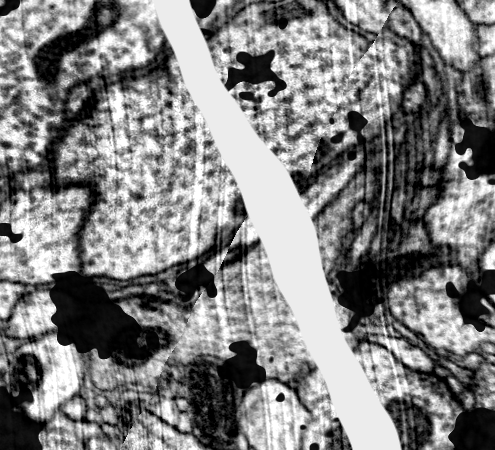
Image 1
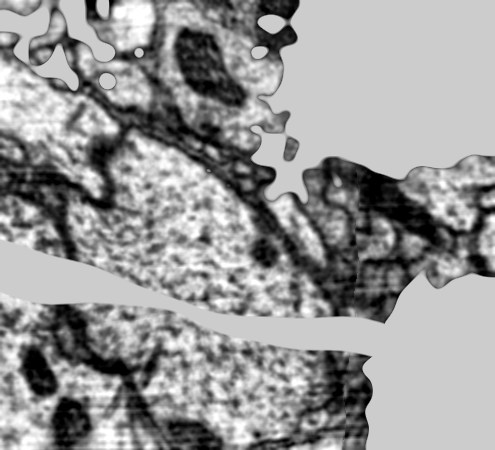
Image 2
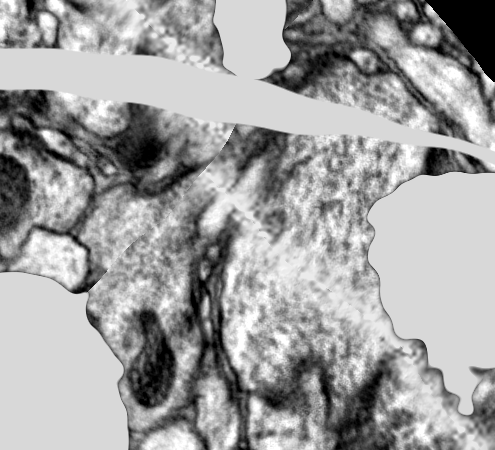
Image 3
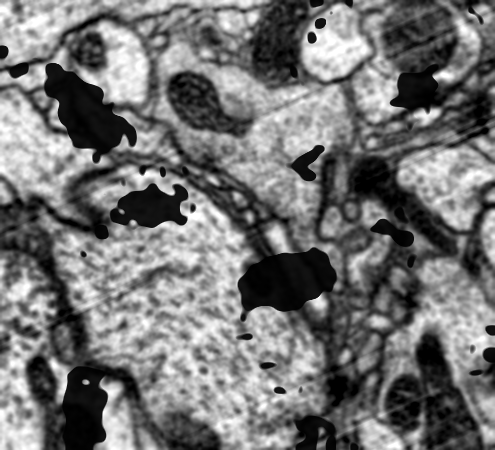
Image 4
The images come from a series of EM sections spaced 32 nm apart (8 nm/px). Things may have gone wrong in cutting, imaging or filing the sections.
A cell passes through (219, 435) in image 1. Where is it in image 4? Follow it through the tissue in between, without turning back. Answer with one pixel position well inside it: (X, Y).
(271, 55)

